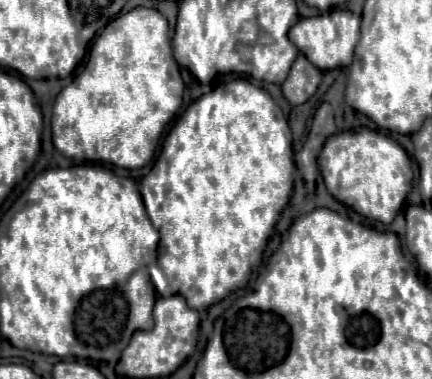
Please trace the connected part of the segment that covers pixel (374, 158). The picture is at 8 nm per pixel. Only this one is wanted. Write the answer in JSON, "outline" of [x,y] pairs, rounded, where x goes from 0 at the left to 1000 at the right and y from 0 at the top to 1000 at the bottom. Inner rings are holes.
{"outline":[[[806,343],[764,359],[736,417],[755,496],[792,538],[819,549],[847,575],[903,591],[921,554],[931,549],[949,485],[935,449],[949,443],[949,417],[940,396],[907,364],[875,354],[866,343]]]}

